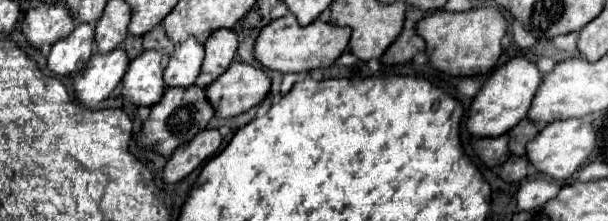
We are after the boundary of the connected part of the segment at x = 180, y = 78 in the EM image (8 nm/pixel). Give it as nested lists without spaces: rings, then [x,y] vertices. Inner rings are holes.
[[[190,36],[186,42],[178,46],[170,56],[170,62],[164,70],[166,86],[192,86],[200,74],[200,66],[204,60],[204,46]]]

